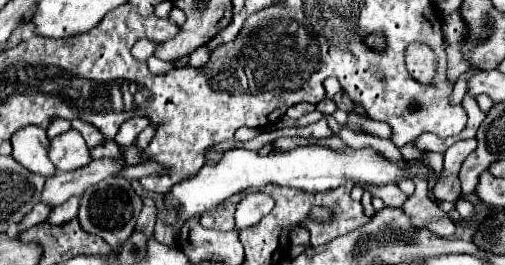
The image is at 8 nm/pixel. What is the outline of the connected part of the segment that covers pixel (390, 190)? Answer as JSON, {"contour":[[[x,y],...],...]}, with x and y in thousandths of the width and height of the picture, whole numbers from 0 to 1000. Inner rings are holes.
{"contour":[[[727,698],[723,706],[739,743],[758,751],[770,781],[794,781],[806,758],[806,736],[786,698]]]}

